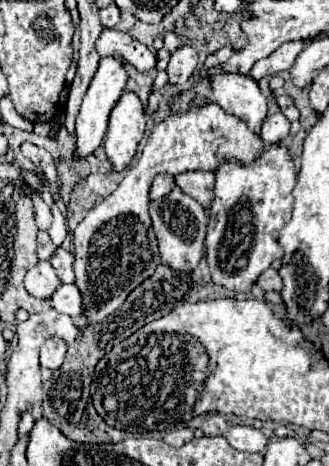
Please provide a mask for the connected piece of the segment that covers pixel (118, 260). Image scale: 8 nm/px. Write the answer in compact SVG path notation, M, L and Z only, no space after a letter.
M218 104L190 108L182 114L170 114L150 134L140 160L130 168L120 186L104 198L74 230L74 274L76 286L84 296L84 316L90 324L100 322L118 310L126 296L150 278L160 264L158 240L152 234L148 216L148 190L156 174L182 174L188 170L216 172L224 158L252 162L264 150L260 136L248 130L246 122L234 114L226 114Z

